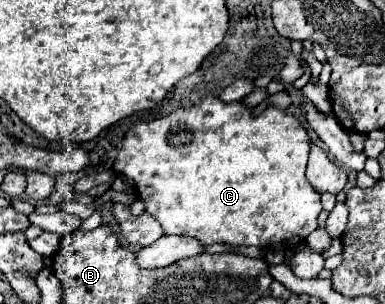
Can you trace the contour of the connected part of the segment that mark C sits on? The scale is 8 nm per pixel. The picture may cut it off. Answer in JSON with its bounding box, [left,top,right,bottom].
[113,95,321,249]

